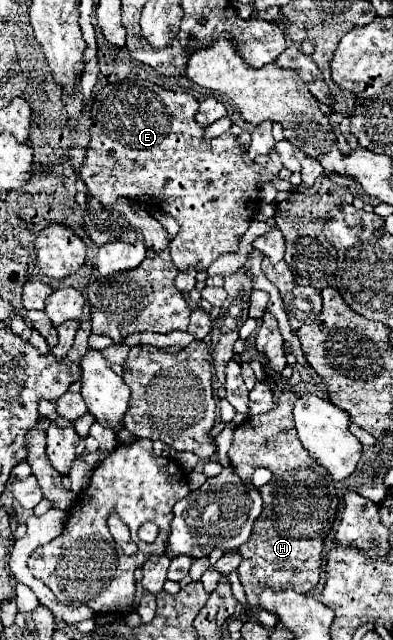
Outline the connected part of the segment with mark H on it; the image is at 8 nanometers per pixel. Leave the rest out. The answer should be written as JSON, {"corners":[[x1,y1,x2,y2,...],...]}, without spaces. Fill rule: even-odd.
{"corners":[[266,377,264,383,272,387,274,407,268,413,248,417,242,425,238,425,234,429,232,447,228,451,232,469,246,485,252,485,252,473,256,467,266,467,272,471,272,479,258,487,264,509,254,521,250,539,238,549,242,555,238,573,246,591,246,601,252,609,260,607,258,595,264,587,274,591,294,589,296,593,308,593,318,585,324,537,332,529,340,497,350,489,358,491,362,479,362,475,356,473,346,483,336,483,330,473,308,455,296,435,292,409,300,395,278,379]]}

